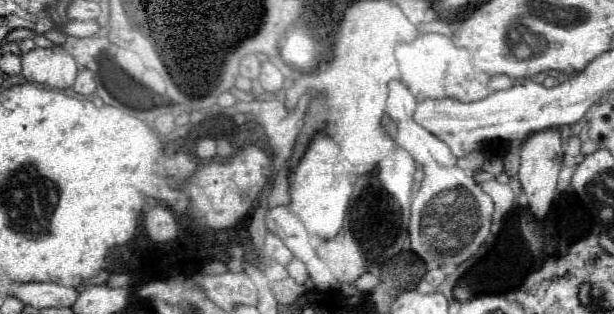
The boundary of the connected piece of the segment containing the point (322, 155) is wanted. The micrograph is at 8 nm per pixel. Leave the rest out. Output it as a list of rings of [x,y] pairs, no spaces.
[[[317,133],[311,145],[307,147],[303,159],[295,167],[291,177],[291,187],[289,187],[289,193],[291,193],[289,211],[305,223],[309,233],[321,239],[333,239],[339,233],[349,205],[349,197],[353,191],[351,181],[345,175],[339,175],[335,171],[337,157],[339,157],[339,145],[325,133]]]

